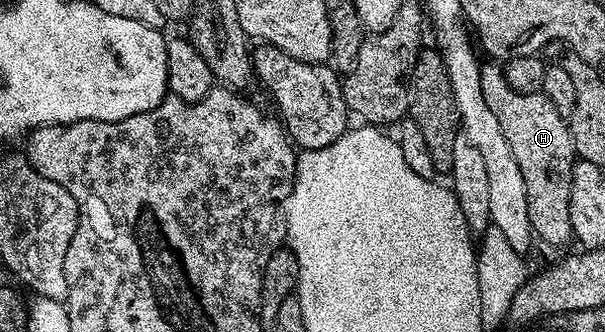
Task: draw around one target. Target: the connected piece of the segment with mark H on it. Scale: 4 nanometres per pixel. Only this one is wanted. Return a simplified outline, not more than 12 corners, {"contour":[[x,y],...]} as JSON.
{"contour":[[481,64],[482,95],[514,150],[533,234],[571,242],[578,158],[543,93]]}

